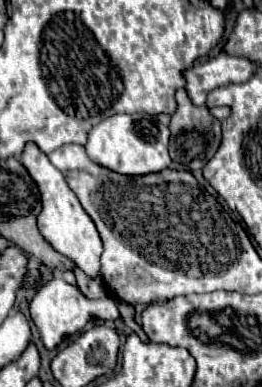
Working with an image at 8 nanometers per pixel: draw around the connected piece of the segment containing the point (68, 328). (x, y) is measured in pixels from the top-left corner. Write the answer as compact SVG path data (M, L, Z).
M53 274L53 278L37 290L37 294L33 296L33 300L29 304L29 310L31 310L31 318L33 318L35 326L39 328L41 338L47 348L55 348L57 344L63 342L65 336L71 336L71 334L77 334L79 330L83 330L87 326L87 322L91 320L91 316L111 316L111 320L115 320L119 316L119 310L111 298L89 300L81 294L81 290L77 286L67 284L59 274Z

